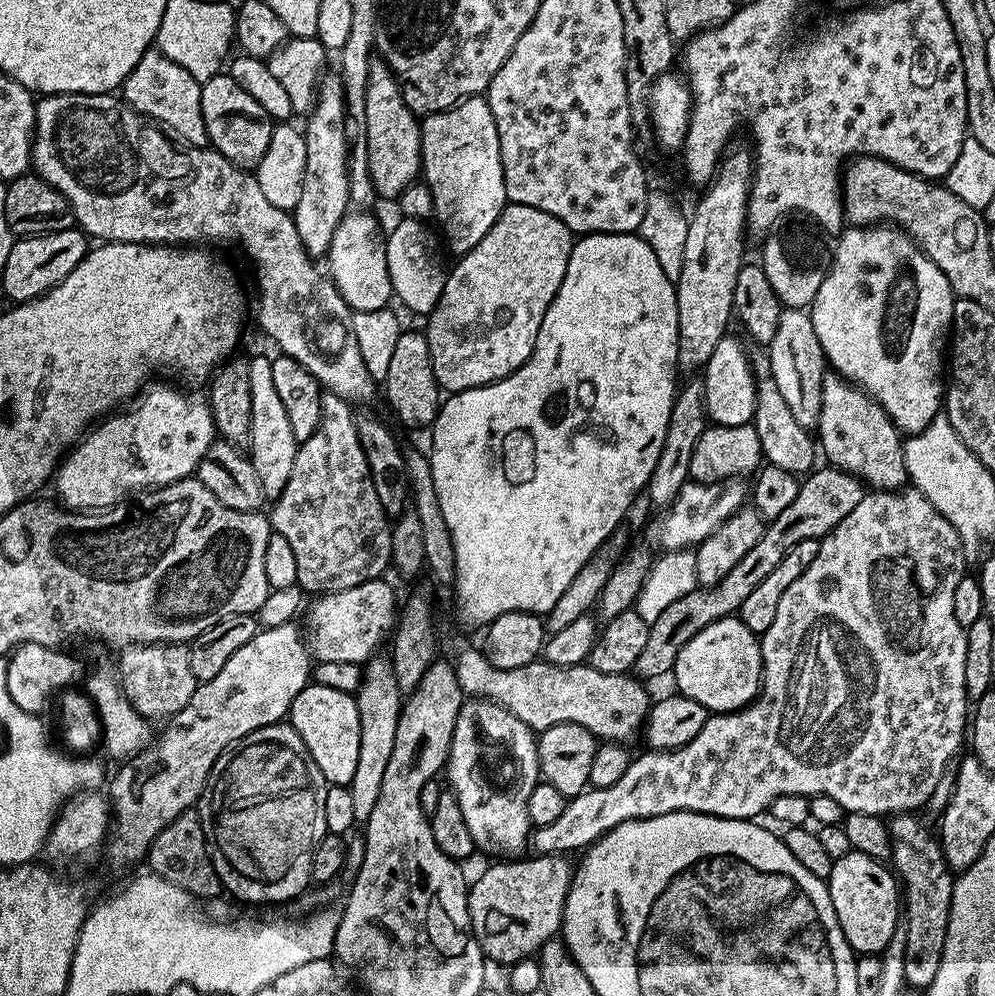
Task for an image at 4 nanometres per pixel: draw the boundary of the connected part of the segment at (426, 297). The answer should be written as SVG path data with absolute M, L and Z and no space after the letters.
M401 219L401 224L386 236L388 246L388 273L395 299L401 300L412 312L430 314L444 289L446 268L436 257L436 244L428 233L427 223L419 219Z

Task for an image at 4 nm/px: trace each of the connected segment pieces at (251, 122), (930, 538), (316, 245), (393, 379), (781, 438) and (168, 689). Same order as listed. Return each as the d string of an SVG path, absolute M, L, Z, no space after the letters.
M217 74L200 85L202 118L208 131L208 144L237 166L255 166L266 154L274 127L273 121L264 115L262 106L238 86L231 74Z
M908 486L903 490L894 492L878 492L869 491L863 498L862 502L858 502L858 506L854 506L854 510L850 510L850 514L846 514L846 518L842 518L842 522L838 522L838 526L834 526L834 530L829 532L823 540L820 541L820 549L814 558L814 562L810 562L810 566L806 566L806 570L798 578L798 582L790 585L790 590L786 590L786 594L782 594L782 602L778 602L778 614L774 617L774 622L770 625L770 630L762 633L760 640L760 653L762 654L762 662L764 663L764 679L760 682L760 694L752 703L747 704L745 708L740 708L736 712L722 712L719 714L709 715L706 726L702 726L702 730L698 730L698 738L694 738L690 742L686 742L686 746L675 748L673 752L658 752L655 750L644 750L640 757L629 759L626 774L622 774L622 778L618 778L618 782L614 782L614 786L606 786L605 788L589 787L587 790L580 792L577 796L571 797L565 803L562 814L558 814L558 818L554 818L554 822L550 822L546 826L536 828L530 837L531 847L535 849L539 855L550 856L553 854L569 854L568 852L579 853L581 850L587 849L589 844L593 844L596 840L601 840L610 830L614 830L614 826L622 826L622 822L630 822L631 820L641 820L642 818L654 818L661 816L667 812L701 812L707 816L721 816L722 818L730 818L731 820L752 820L760 811L771 809L774 798L785 796L786 794L798 794L799 796L825 796L826 798L834 798L834 802L838 802L845 810L845 813L861 812L862 814L874 814L875 816L891 817L893 814L912 814L917 810L923 809L927 805L928 800L934 794L934 786L938 786L940 779L949 771L948 763L952 760L952 755L960 748L960 743L965 743L966 729L970 724L970 701L966 694L966 638L968 633L966 628L959 624L955 618L954 598L955 590L962 576L965 575L964 559L966 553L961 545L960 536L954 530L954 526L950 526L950 522L946 522L946 518L942 514L938 514L938 510L934 510L934 506L925 498L917 488Z
M325 75L318 84L316 103L307 117L308 128L304 132L306 142L306 170L302 182L302 198L294 209L298 238L313 258L324 258L334 238L334 230L340 225L350 208L348 198L348 158L350 139L344 133L346 97L341 77Z
M401 331L398 343L394 346L394 354L390 357L390 370L386 370L386 378L382 381L382 396L388 399L393 414L406 427L431 429L440 412L442 389L434 378L430 346L423 331Z
M756 350L756 353L751 353L750 363L752 375L756 377L756 405L751 425L758 434L763 459L767 463L782 466L782 470L790 470L797 474L807 474L813 471L814 465L817 463L817 461L815 462L816 456L818 460L817 445L814 443L813 437L812 440L808 437L811 436L809 431L798 426L794 414L790 411L790 406L786 406L786 402L782 402L782 394L771 376L772 371L767 351Z
M142 644L135 652L136 657L132 664L125 666L125 676L122 676L122 687L129 702L145 718L167 717L182 711L198 687L196 676L190 670L188 648L184 644Z

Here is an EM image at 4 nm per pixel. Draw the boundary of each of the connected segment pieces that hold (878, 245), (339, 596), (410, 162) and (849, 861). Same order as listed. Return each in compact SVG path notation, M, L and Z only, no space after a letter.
M852 226L840 238L840 248L838 244L834 252L832 267L829 268L828 276L822 282L810 309L814 334L818 336L818 342L824 351L824 359L835 375L844 377L849 384L859 388L861 392L865 392L870 399L874 400L901 433L919 434L922 430L926 430L926 426L930 426L932 419L941 415L942 405L946 400L946 345L950 340L954 299L950 282L946 274L942 274L942 270L938 270L938 266L934 266L932 259L920 249L919 244L895 226Z
M387 579L371 580L370 582L362 582L362 586L354 586L350 590L342 590L341 592L326 592L315 597L316 600L312 604L312 609L308 612L308 632L306 628L306 643L308 651L319 662L354 662L363 665L365 662L377 655L380 643L385 643L386 637L393 631L394 625L398 617L398 599L396 600L396 592L387 584Z
M373 63L368 75L368 85L364 91L364 136L368 146L368 173L372 176L372 186L377 193L384 196L399 197L402 191L417 179L422 168L422 153L420 151L421 125L408 103L404 100L401 85L398 83L393 71L387 63Z
M850 851L832 861L826 881L834 914L842 926L846 942L856 954L880 954L894 938L896 925L902 920L902 892L895 875L881 861L858 851Z

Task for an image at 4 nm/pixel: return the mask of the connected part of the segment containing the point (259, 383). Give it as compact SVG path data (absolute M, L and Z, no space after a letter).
M264 356L251 357L248 365L250 366L250 434L247 443L252 444L250 459L265 497L275 498L286 486L290 470L294 470L298 441L294 438L294 430L290 430L290 418L286 418L286 409L278 399L278 390L274 390L272 360Z

